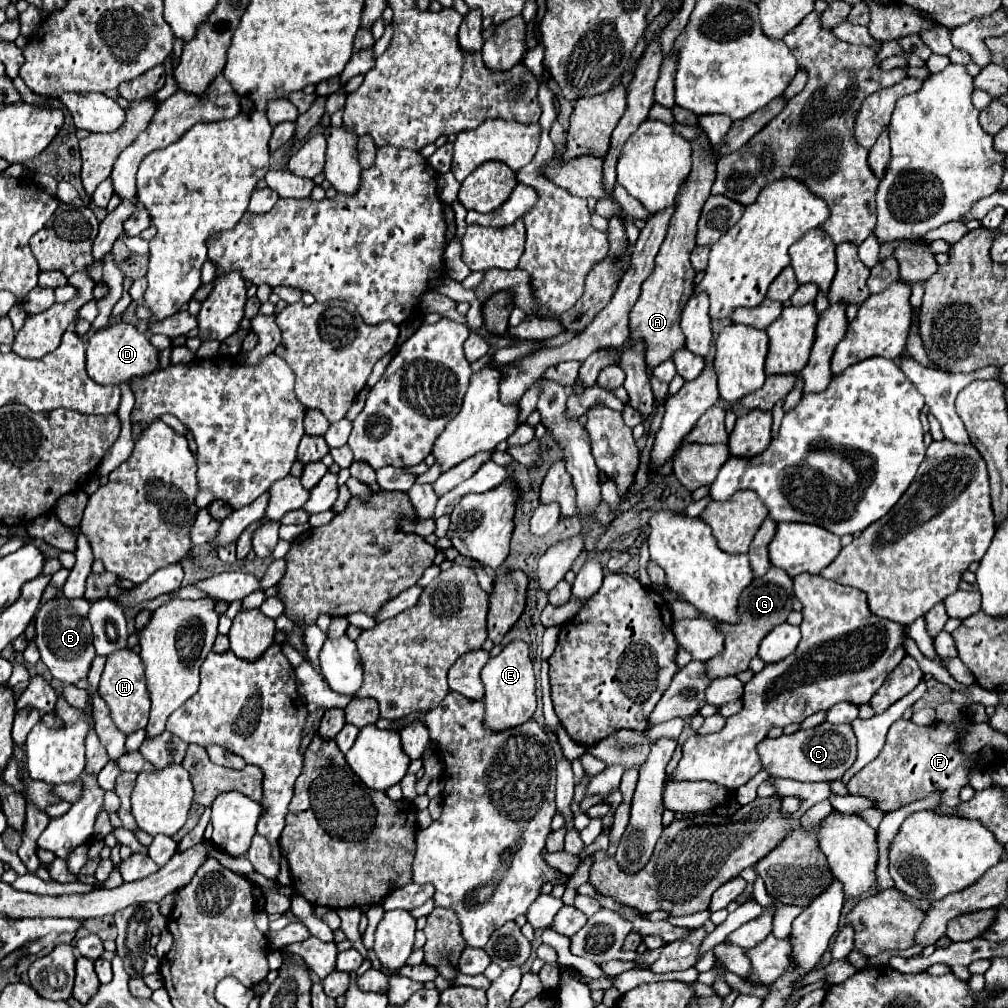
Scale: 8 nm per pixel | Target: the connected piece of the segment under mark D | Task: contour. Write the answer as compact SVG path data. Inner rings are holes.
M117 323L97 331L87 343L87 373L99 385L127 383L131 377L149 375L159 367L159 349L153 347L147 335L139 333L133 325Z

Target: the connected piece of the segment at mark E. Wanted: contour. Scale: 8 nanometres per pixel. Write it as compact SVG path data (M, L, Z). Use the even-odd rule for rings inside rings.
M523 641L509 643L497 657L491 657L481 671L481 683L485 687L485 729L499 733L529 721L535 713L535 673L529 659L529 647Z

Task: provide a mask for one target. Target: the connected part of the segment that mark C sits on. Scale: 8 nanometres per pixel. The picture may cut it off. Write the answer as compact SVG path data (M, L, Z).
M821 723L813 729L807 731L797 731L793 735L781 735L777 739L765 739L759 745L759 753L761 753L761 763L763 769L769 771L771 777L781 777L781 779L795 779L795 781L835 781L841 779L845 775L845 771L855 763L857 757L857 739L853 733L851 725L829 725L829 723Z

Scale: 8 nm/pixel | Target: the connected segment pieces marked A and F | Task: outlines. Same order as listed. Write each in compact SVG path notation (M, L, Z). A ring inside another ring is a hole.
M705 133L691 145L693 145L693 171L689 173L685 187L679 193L677 213L673 213L667 237L657 253L655 259L657 265L653 273L647 277L647 281L643 283L641 295L629 313L629 331L633 335L631 341L645 343L645 363L649 365L649 369L655 369L665 359L671 359L677 349L685 347L685 335L679 323L681 323L681 311L689 301L695 285L693 283L695 271L691 267L689 253L695 247L695 229L697 229L699 213L711 195L711 185L715 177L715 159L713 153L709 151L709 141Z
M899 719L891 725L887 733L887 741L883 751L875 761L855 773L849 783L847 791L851 795L867 797L875 809L881 811L897 811L913 801L927 797L933 791L941 793L941 805L957 807L959 805L959 791L969 785L969 775L973 771L987 771L991 767L999 767L1005 763L999 751L985 755L973 753L965 755L959 747L961 731L957 731L951 723L939 723L921 727L913 721Z

